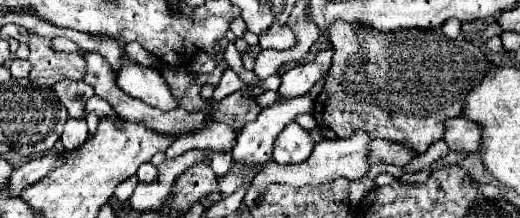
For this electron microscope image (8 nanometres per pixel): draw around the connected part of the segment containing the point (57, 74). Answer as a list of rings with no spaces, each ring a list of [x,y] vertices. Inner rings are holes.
[[[30,32],[30,74],[28,78],[44,88],[52,88],[60,80],[82,80],[86,72],[86,60],[82,54],[56,52],[50,38],[42,38],[36,32]]]

